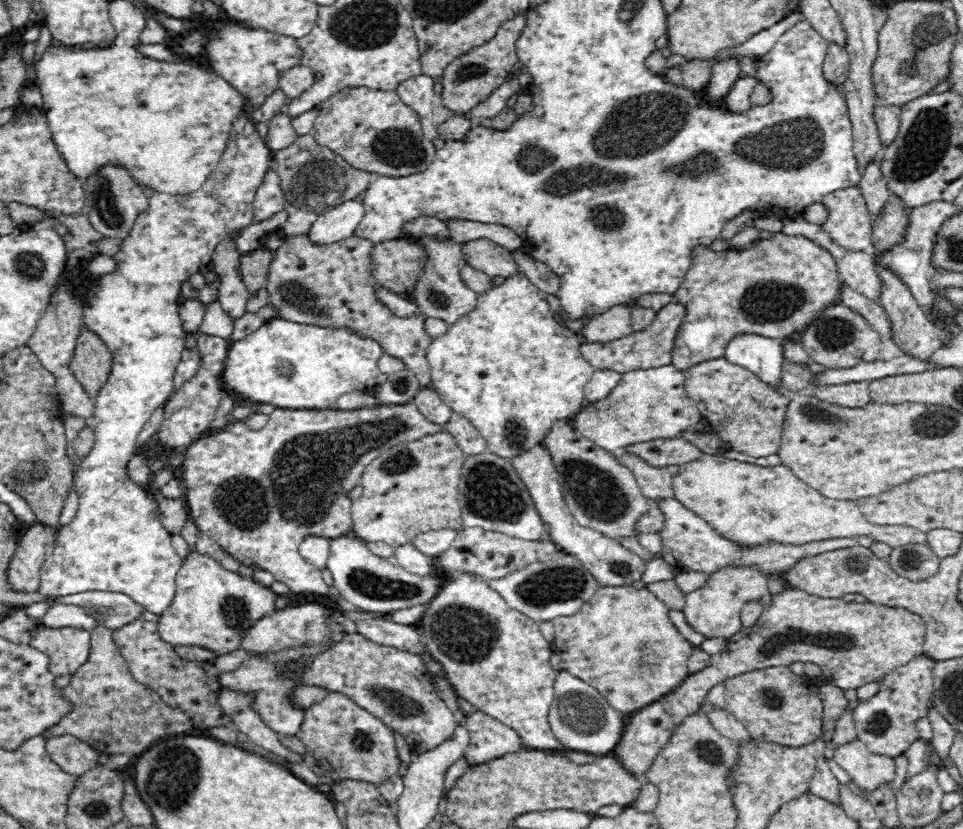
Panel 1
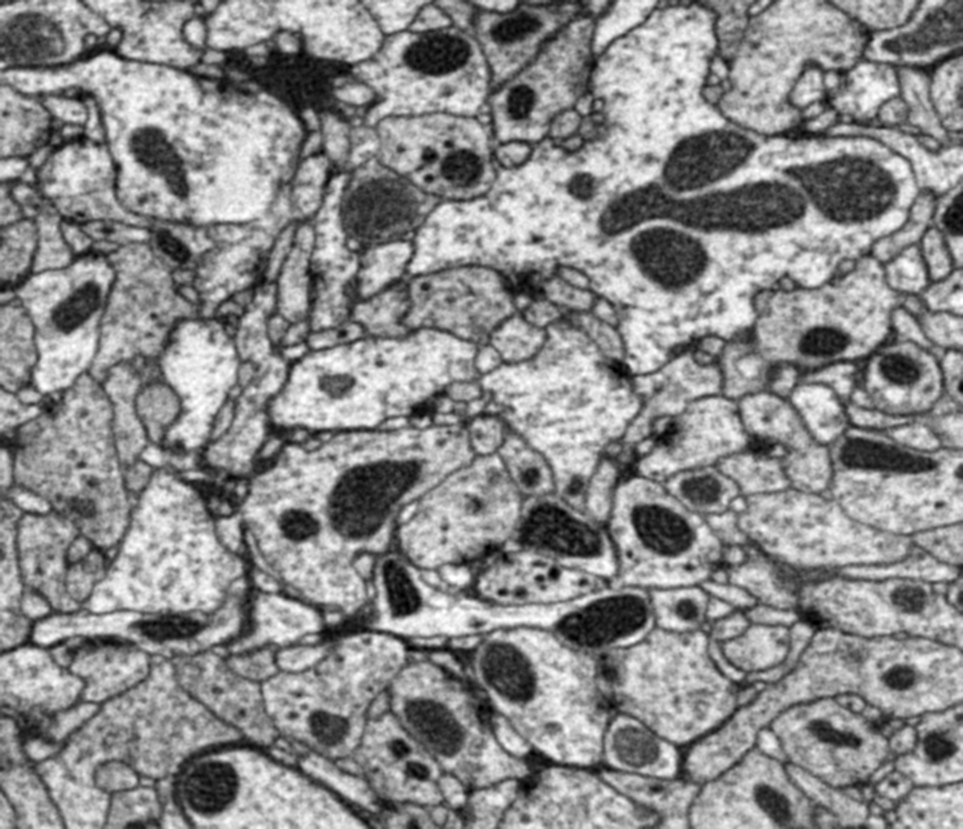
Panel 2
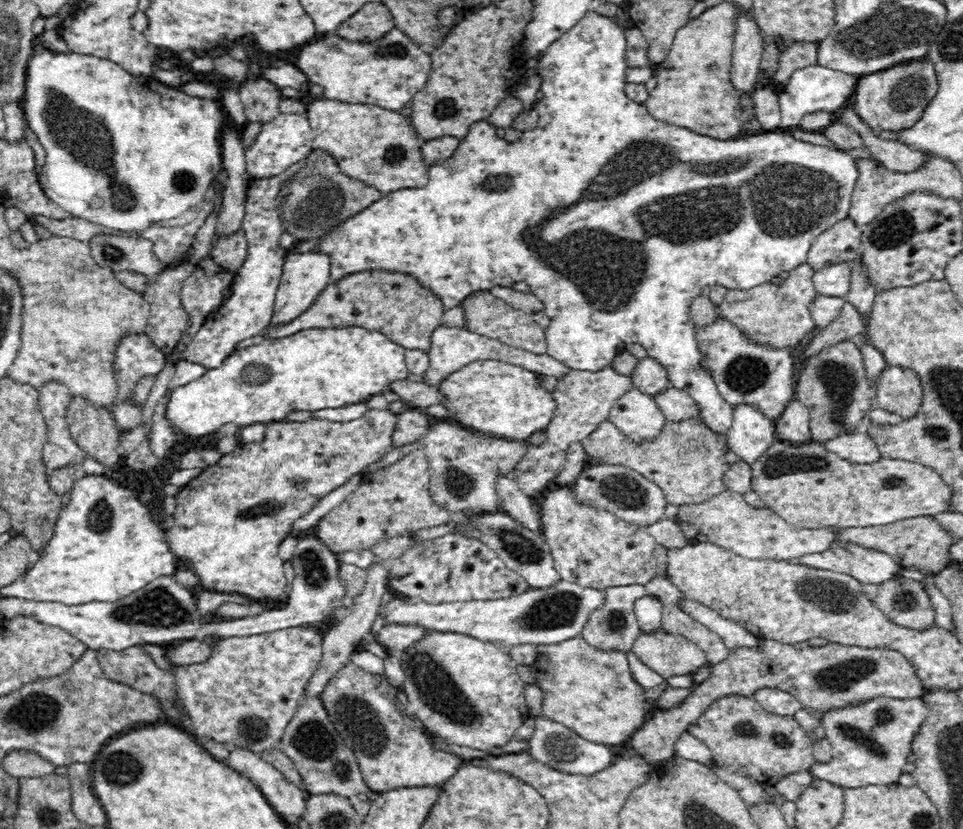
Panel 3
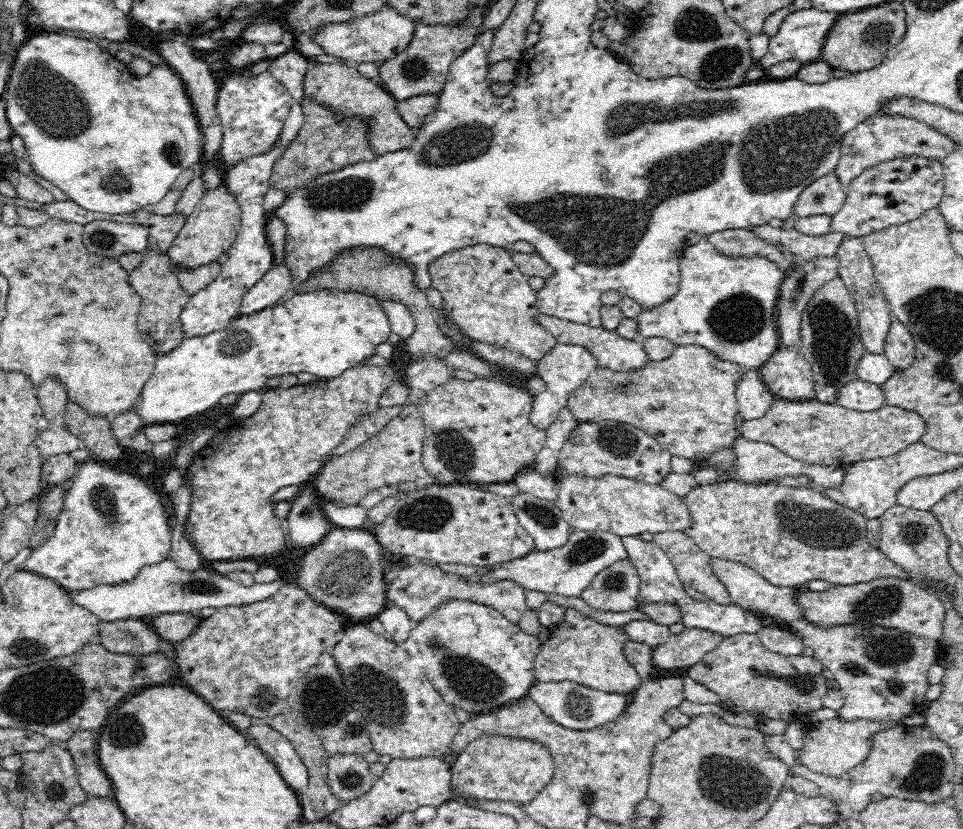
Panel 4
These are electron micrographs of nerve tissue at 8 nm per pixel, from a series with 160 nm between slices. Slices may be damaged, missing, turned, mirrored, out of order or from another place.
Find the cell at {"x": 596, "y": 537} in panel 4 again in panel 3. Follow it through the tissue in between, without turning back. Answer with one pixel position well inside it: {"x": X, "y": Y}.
{"x": 544, "y": 617}

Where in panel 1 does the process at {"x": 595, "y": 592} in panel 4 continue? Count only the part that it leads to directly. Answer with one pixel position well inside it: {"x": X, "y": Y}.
{"x": 613, "y": 566}

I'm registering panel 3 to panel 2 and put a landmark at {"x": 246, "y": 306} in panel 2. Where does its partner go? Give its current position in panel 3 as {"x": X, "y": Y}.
{"x": 171, "y": 298}

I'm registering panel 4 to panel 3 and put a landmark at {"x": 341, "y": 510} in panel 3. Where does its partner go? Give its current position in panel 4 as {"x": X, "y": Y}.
{"x": 336, "y": 475}

